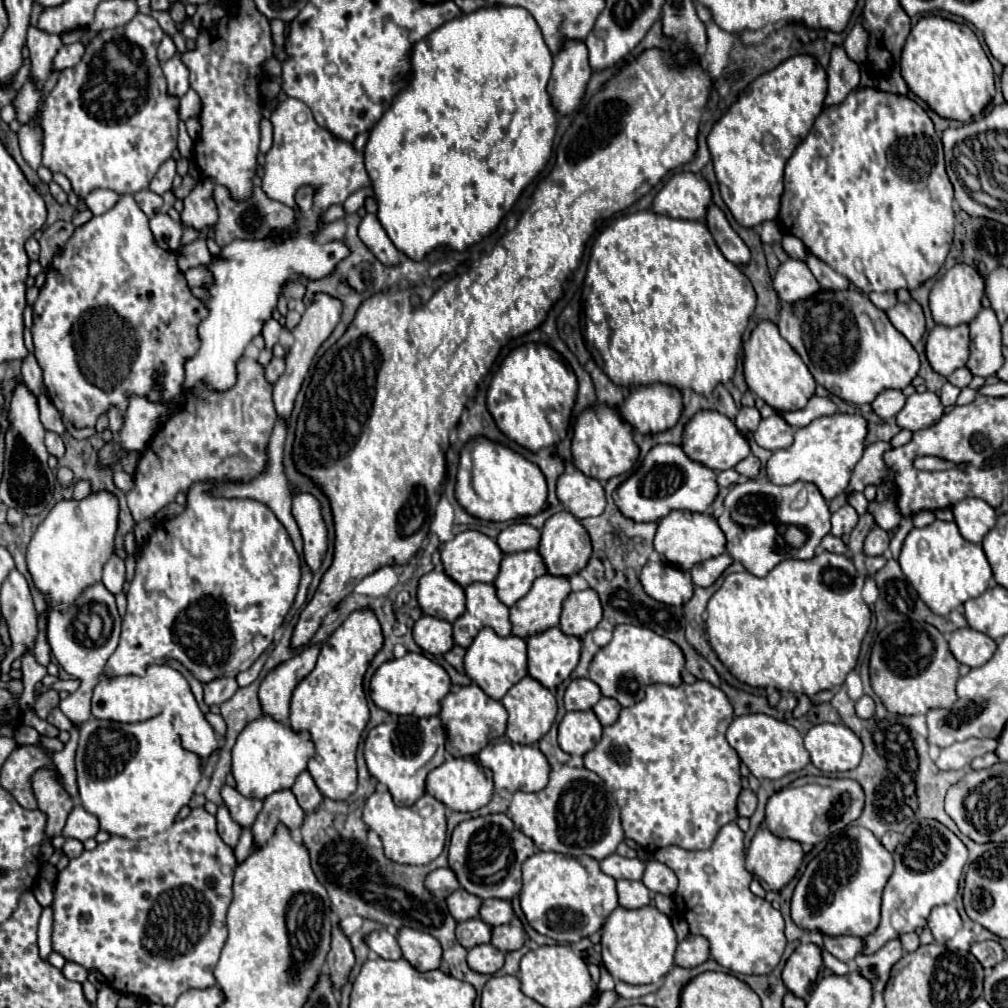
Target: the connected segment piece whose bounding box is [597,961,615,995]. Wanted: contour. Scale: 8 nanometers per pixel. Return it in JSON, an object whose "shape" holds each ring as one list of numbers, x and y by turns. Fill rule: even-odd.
{"shape":[[601,961,600,964,600,981,597,985,597,994,601,995,603,992,607,990,613,990,615,983,612,976,607,972,606,968,604,967,603,962]]}

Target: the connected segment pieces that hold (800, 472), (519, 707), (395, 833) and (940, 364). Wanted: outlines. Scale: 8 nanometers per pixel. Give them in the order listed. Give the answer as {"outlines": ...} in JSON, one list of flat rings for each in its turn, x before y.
{"outlines":[[[837,412,833,416,817,418,817,422,795,430,793,446,773,452,773,456,767,462,767,476,775,484,793,484,797,480,813,482,827,500,833,500,847,488,851,478,847,470,851,472,853,466,859,462,865,450,865,438,867,420,861,414]],[[525,676,521,682,517,682,501,700,505,710,509,712,509,724,507,724,507,732,505,736,511,742,519,742,519,744,535,744,539,742,551,728,555,714,557,714,557,702,553,692,549,692,541,682,537,682,531,676]],[[373,792,363,808,363,822,379,834,385,856,397,864,429,864,435,860,443,848,447,838,447,816,445,816,445,804,433,798,431,794,421,796,413,806,395,806,391,794,385,792]],[[959,324,953,328,935,326,927,336,925,354,931,368,941,376,949,376,953,370,963,368,969,358,967,324]]]}

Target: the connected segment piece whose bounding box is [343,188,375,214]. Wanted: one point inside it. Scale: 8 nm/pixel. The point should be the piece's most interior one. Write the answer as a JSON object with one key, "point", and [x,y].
{"point":[357,200]}

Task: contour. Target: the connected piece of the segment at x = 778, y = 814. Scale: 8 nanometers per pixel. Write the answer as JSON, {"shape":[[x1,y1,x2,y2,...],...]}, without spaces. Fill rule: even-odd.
{"shape":[[803,776,787,787,775,792,765,810,765,824,779,838,797,840,805,853,809,853,821,840,831,834,839,834,845,826,861,816,865,806,865,794,861,784,849,778,828,776]]}

